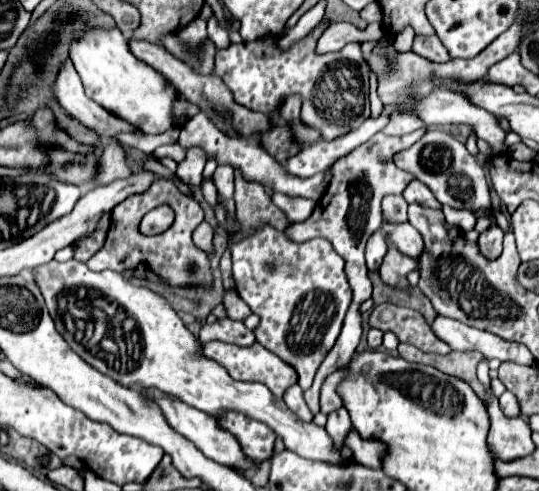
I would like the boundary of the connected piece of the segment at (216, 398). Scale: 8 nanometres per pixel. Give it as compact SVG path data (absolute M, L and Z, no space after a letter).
M75 259L67 263L57 263L51 261L47 265L41 265L33 271L35 283L43 293L43 299L47 303L49 315L55 321L57 331L63 335L63 339L71 345L71 349L87 361L91 367L101 371L103 375L115 379L117 383L131 387L135 391L143 391L147 387L157 387L169 397L175 397L195 409L201 409L209 415L217 415L223 409L233 409L233 411L243 411L245 415L263 421L269 425L285 443L285 447L305 459L311 461L327 461L335 465L345 465L349 461L343 461L339 451L335 451L331 437L323 427L317 427L313 423L303 423L285 403L283 399L275 399L271 391L263 383L245 383L245 381L235 381L231 375L227 375L227 369L221 367L219 363L205 359L199 355L199 341L193 337L193 333L183 325L179 315L173 311L171 303L155 293L147 285L131 283L117 271L89 271L85 263L79 263Z

